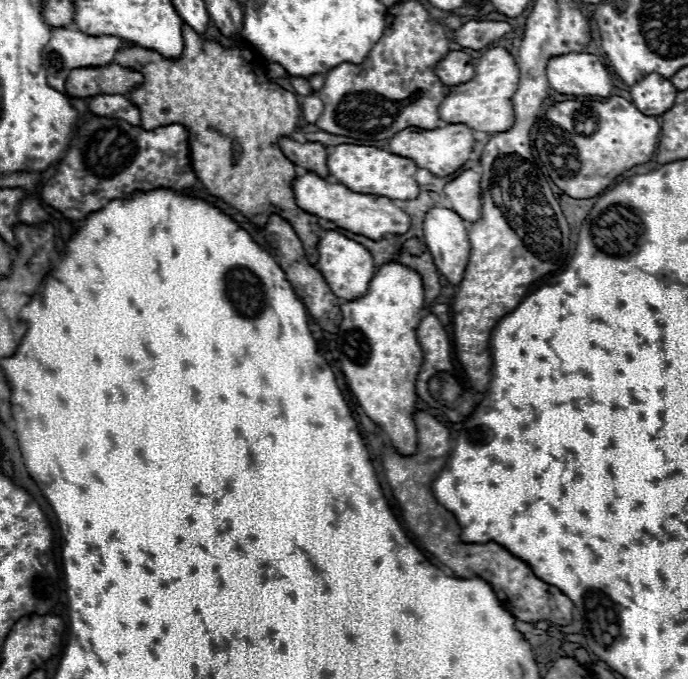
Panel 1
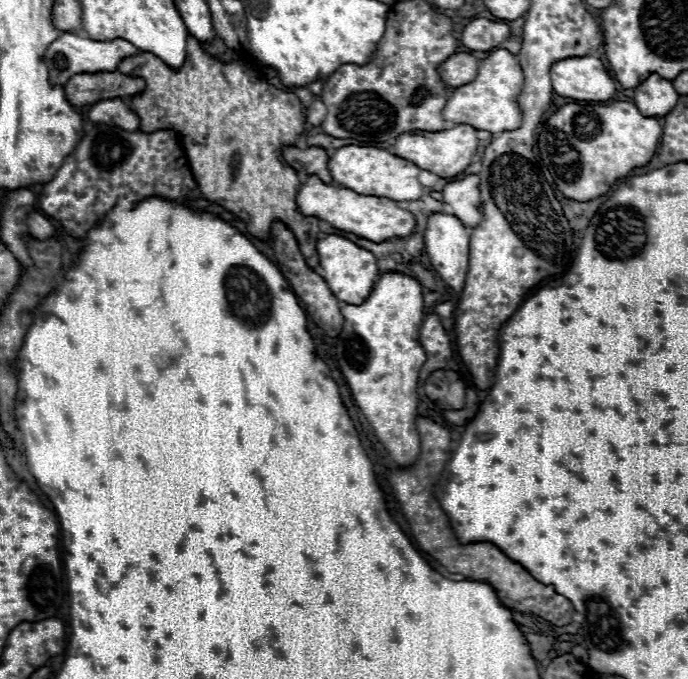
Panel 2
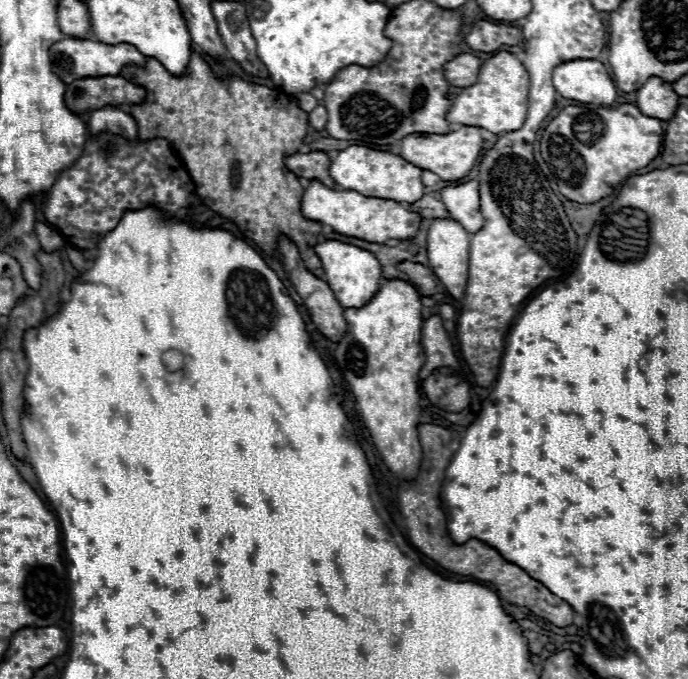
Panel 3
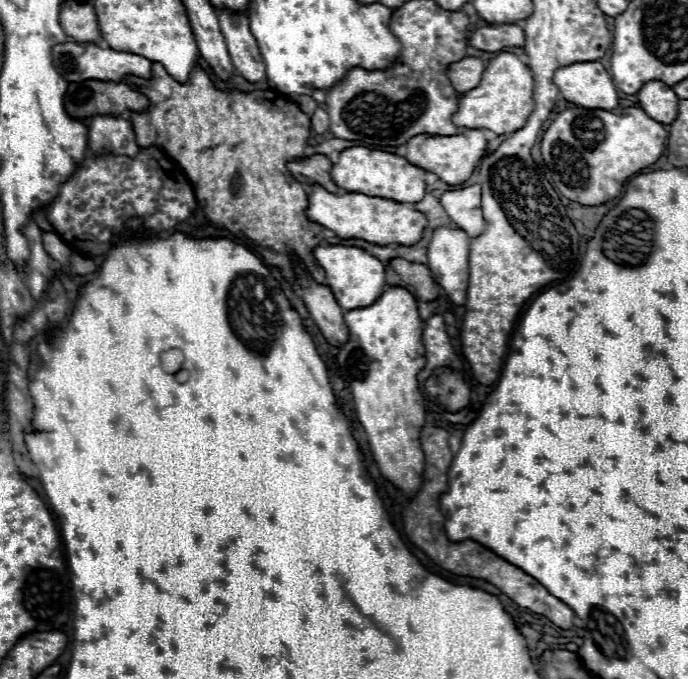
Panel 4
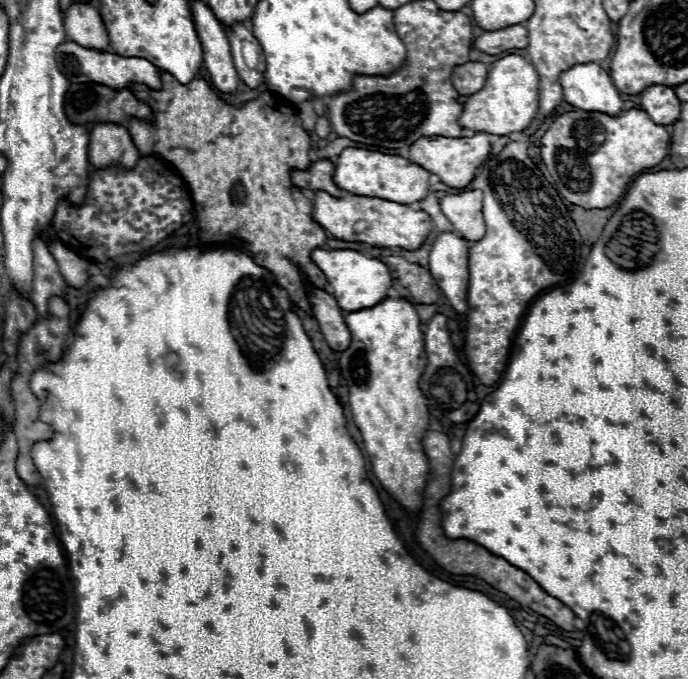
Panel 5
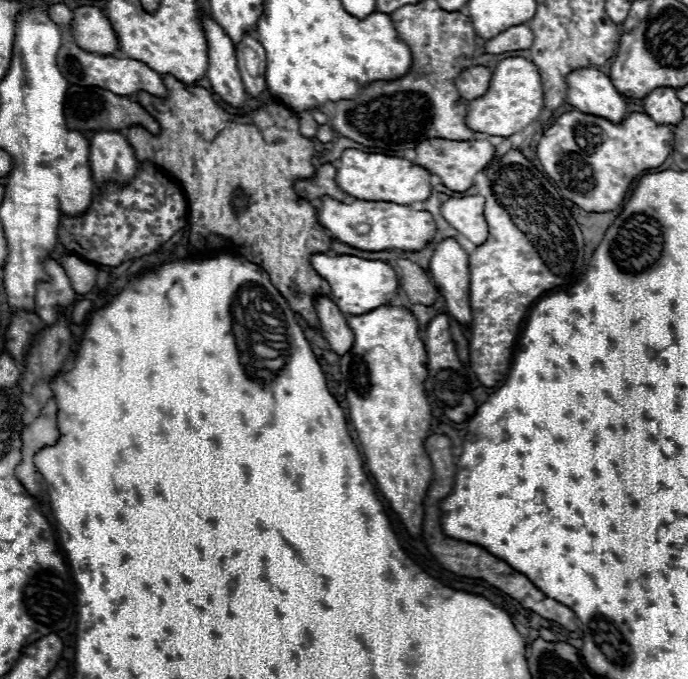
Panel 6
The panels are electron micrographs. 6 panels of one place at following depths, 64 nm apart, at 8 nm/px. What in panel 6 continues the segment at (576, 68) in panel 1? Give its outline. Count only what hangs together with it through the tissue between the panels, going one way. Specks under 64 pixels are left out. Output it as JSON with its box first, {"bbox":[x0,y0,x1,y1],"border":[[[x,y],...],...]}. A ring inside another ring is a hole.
{"bbox":[566,68,628,124],"border":[[[580,68],[566,78],[566,100],[584,114],[602,116],[614,124],[622,122],[628,114],[622,94],[614,88],[612,80],[598,68]]]}

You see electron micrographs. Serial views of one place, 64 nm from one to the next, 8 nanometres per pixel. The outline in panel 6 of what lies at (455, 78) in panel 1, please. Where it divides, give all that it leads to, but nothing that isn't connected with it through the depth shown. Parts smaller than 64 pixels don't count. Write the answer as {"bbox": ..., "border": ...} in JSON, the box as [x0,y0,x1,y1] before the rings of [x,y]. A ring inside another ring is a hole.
{"bbox":[454,66,492,100],"border":[[[470,66],[466,70],[462,70],[454,84],[458,88],[458,94],[466,100],[474,100],[478,96],[482,96],[486,90],[488,90],[488,84],[490,84],[490,78],[492,78],[492,70],[486,68],[486,66]]]}

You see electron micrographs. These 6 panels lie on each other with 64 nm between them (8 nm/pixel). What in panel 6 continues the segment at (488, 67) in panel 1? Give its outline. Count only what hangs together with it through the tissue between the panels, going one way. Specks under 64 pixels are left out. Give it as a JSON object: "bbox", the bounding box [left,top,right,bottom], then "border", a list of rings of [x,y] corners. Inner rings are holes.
{"bbox":[466,56,544,138],"border":[[[512,56],[496,64],[486,94],[470,100],[466,126],[470,126],[470,130],[474,132],[508,138],[524,130],[542,112],[542,108],[544,108],[544,96],[542,96],[542,80],[538,68],[522,56]]]}

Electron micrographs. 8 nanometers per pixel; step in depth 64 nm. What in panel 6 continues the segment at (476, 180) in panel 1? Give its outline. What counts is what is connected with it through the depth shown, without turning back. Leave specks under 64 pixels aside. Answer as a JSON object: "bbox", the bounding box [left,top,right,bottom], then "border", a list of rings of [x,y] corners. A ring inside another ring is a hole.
{"bbox":[442,196,488,244],"border":[[[464,196],[464,198],[450,198],[442,202],[442,216],[446,222],[464,234],[470,242],[482,244],[488,238],[488,224],[484,220],[484,198]]]}

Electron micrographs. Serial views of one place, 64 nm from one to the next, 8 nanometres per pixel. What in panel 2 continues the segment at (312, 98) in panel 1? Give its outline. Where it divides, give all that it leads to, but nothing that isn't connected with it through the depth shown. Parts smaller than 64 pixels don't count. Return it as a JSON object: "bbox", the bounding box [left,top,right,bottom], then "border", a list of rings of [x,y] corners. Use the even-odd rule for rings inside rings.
{"bbox":[304,100,326,126],"border":[[[314,100],[314,102],[304,110],[304,114],[306,114],[306,120],[308,120],[310,124],[320,126],[322,120],[326,118],[326,106],[324,106],[320,100]]]}

